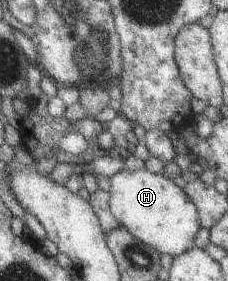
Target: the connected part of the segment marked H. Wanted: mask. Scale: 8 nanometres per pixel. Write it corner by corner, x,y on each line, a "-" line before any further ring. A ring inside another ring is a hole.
144,168
120,169
109,178
108,210
136,240
151,246
158,254
171,257
193,246
194,235
199,229
198,215
184,191
172,180

